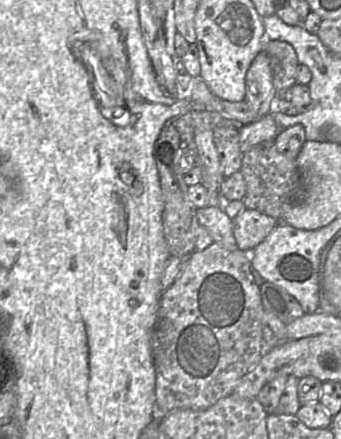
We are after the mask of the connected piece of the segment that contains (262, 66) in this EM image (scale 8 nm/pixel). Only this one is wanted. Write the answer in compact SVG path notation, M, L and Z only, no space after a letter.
M264 50L252 61L246 73L245 87L244 101L255 114L255 120L273 110L277 92L273 85L269 57Z

